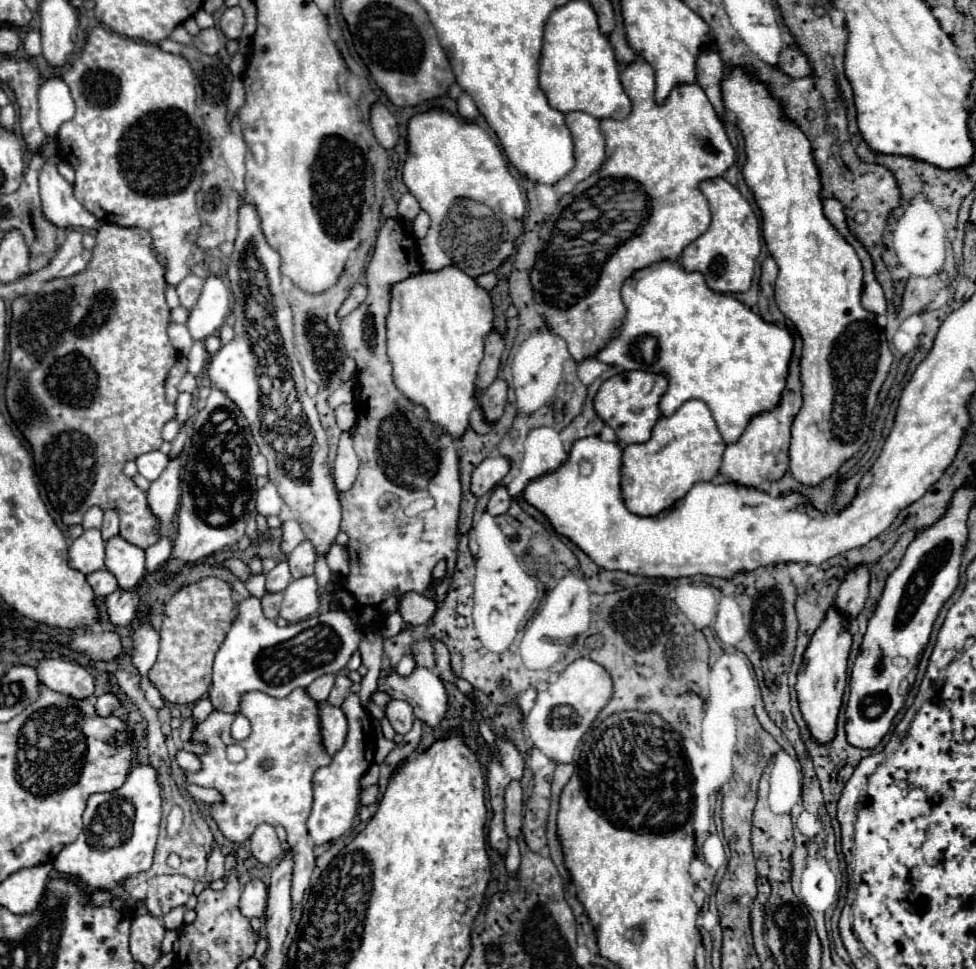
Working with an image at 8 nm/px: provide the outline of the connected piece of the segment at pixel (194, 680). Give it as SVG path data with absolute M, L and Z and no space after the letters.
M206 577L186 585L164 603L160 653L156 665L148 673L148 679L168 703L196 703L210 691L212 661L234 621L234 609L236 603L232 599L232 587L218 577Z

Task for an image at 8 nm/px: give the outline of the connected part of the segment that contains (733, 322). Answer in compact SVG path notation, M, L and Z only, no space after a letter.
M660 261L636 271L622 287L622 299L628 309L626 321L618 337L612 339L596 357L602 363L610 363L626 371L642 369L664 375L668 379L668 391L660 401L660 411L664 417L674 415L676 409L688 399L700 399L712 411L724 441L732 445L758 413L768 413L778 407L794 351L794 339L788 329L766 323L760 315L734 297L708 289L702 273L686 273L678 263L670 261Z

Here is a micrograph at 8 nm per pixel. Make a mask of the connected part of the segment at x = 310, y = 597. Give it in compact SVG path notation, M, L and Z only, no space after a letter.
M314 577L294 579L284 591L280 617L284 617L288 623L298 623L298 621L304 621L306 617L314 615L318 611L316 589L318 589L318 585L316 585Z

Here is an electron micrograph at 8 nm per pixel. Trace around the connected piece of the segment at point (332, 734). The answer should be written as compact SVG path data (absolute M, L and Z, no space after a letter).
M328 703L320 705L320 731L324 747L330 755L334 755L338 749L342 749L348 727L346 727L346 715L340 707L332 707Z

